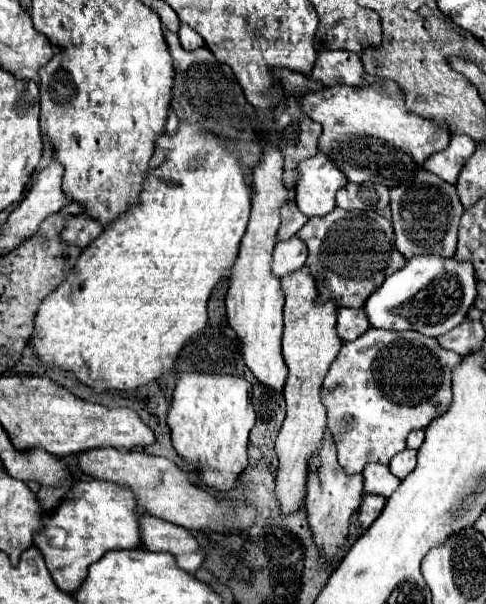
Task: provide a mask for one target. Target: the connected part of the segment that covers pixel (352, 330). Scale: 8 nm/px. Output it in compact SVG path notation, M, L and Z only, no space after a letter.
M338 309L338 321L336 321L336 331L342 341L352 341L366 333L370 329L368 317L364 315L362 309Z

